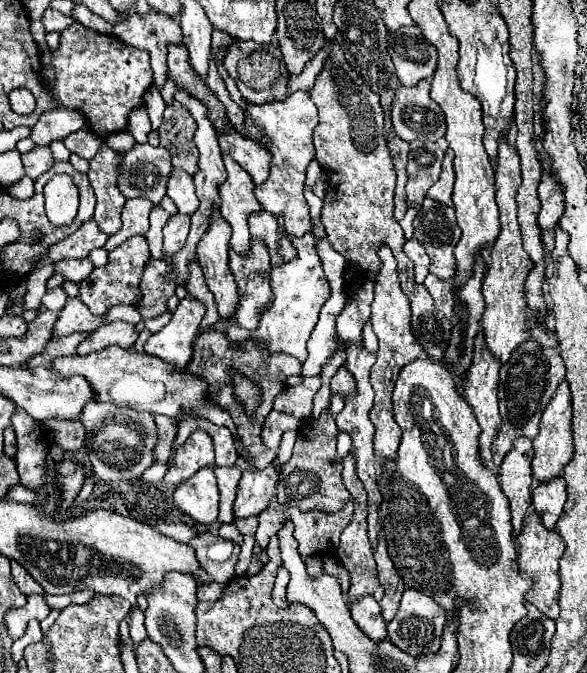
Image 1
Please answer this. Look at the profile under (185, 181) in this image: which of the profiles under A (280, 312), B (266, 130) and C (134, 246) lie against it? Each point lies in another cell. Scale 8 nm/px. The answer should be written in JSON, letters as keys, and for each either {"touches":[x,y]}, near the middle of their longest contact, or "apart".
{"A":"apart","B":"apart","C":"apart"}

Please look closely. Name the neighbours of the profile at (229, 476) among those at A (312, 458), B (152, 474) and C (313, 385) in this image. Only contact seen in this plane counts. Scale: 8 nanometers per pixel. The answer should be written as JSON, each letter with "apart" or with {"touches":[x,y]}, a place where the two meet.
{"A":"apart","B":"apart","C":"apart"}

